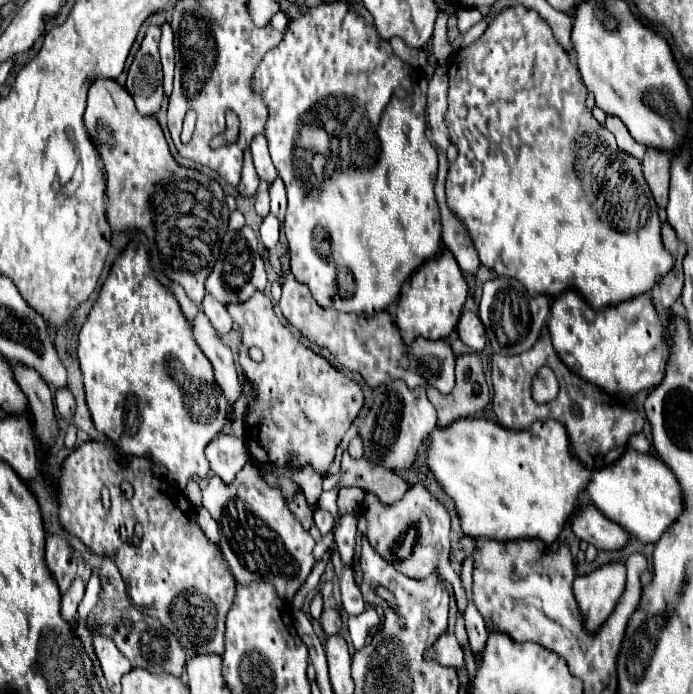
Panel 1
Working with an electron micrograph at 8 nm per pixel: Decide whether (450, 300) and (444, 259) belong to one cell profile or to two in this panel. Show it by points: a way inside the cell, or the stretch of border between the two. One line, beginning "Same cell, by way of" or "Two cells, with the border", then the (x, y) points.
Same cell, by way of (445, 295)

